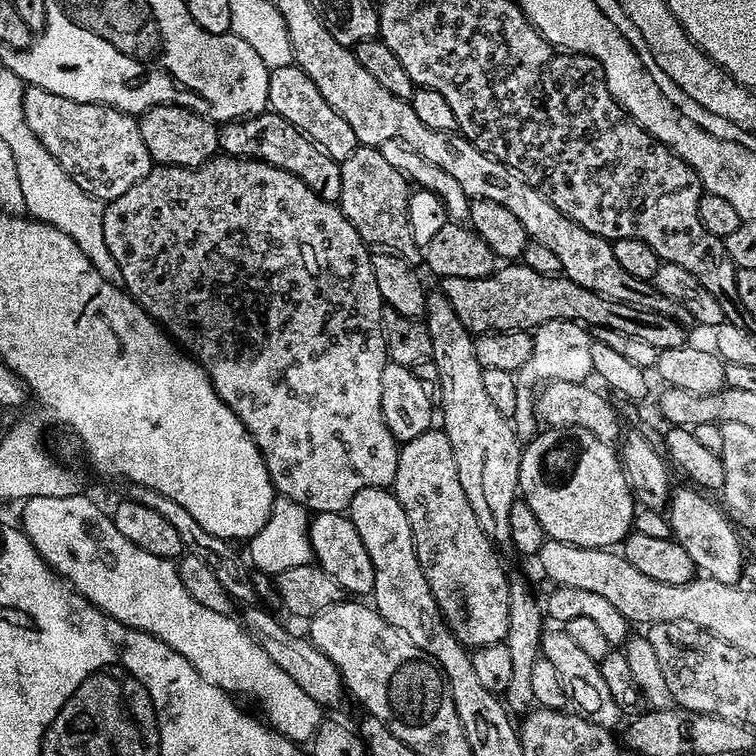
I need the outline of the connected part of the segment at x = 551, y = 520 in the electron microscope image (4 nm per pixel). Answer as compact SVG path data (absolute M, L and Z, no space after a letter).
M549 427L545 431L531 437L523 445L519 490L519 495L528 503L530 510L534 510L538 522L542 522L545 537L583 548L611 549L619 545L633 531L638 504L632 495L617 449L602 442L590 430Z

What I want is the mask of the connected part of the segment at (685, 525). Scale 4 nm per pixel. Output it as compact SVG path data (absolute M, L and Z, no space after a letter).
M676 486L671 489L671 500L666 509L672 527L672 539L678 542L678 546L682 546L682 550L686 550L686 554L690 554L690 562L694 562L697 573L709 580L739 585L746 572L746 559L740 549L733 521L717 501L716 504L712 501L715 499L711 495L692 486L684 487L688 488Z

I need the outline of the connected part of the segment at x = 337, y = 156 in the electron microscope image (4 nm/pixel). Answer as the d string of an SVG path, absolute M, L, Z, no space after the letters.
M295 63L287 64L281 68L273 68L268 73L268 108L278 113L286 122L298 126L308 137L315 142L330 158L335 160L345 160L354 154L358 146L356 135L350 122L322 98L322 90L314 86L314 82L307 76L302 69L296 67Z

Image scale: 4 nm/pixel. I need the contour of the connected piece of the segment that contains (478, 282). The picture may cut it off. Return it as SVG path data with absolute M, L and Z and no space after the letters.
M508 262L497 267L491 276L482 278L450 278L443 277L442 291L445 298L454 306L458 318L462 318L462 326L466 326L473 334L514 332L520 329L535 330L539 324L555 320L575 320L593 329L609 328L622 330L622 334L630 334L630 338L642 338L642 342L650 342L657 350L673 348L686 343L684 328L672 316L664 312L651 312L648 308L639 308L636 304L627 304L627 299L603 296L594 290L586 290L586 286L578 286L578 282L568 279L563 274L544 276L538 270L530 270L522 262Z

